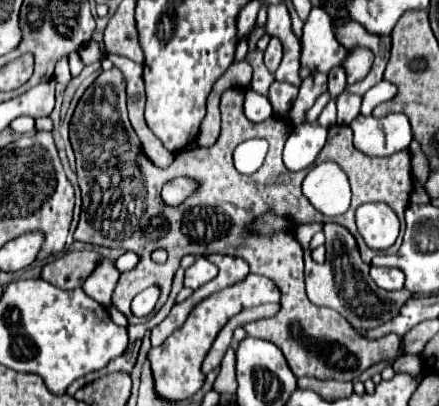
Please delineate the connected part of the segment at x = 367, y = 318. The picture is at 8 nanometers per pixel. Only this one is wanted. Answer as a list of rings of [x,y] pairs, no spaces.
[[[328,222],[324,224],[326,234],[326,262],[312,264],[306,268],[306,292],[310,302],[316,306],[328,306],[340,312],[352,326],[356,326],[356,302],[362,302],[362,328],[374,328],[390,322],[394,314],[404,306],[404,302],[412,296],[406,288],[388,292],[374,284],[368,274],[368,266],[362,262],[354,236],[340,224]]]

